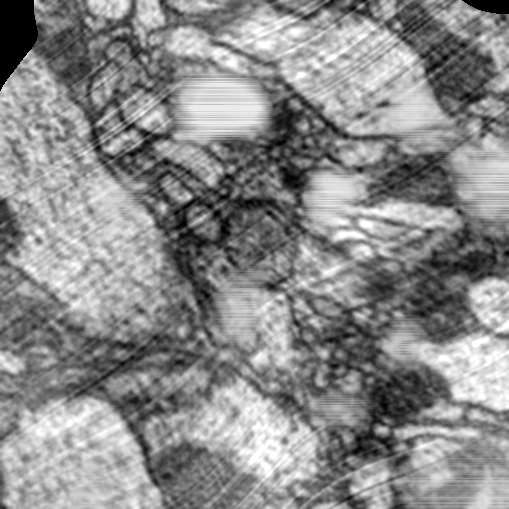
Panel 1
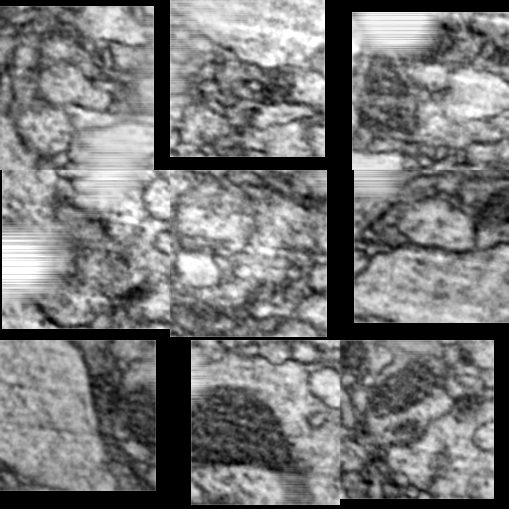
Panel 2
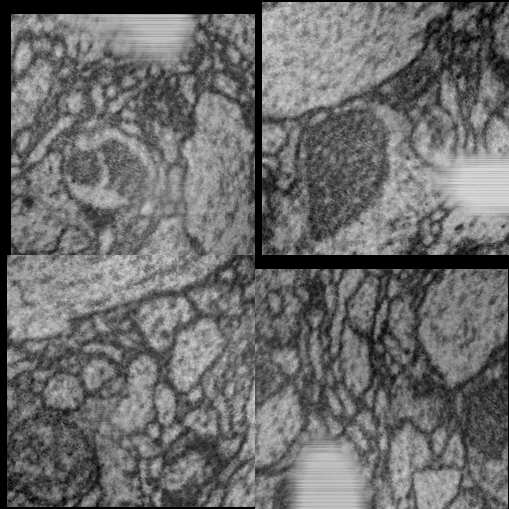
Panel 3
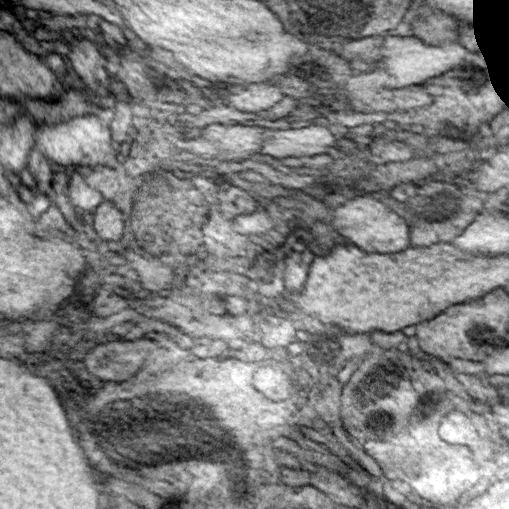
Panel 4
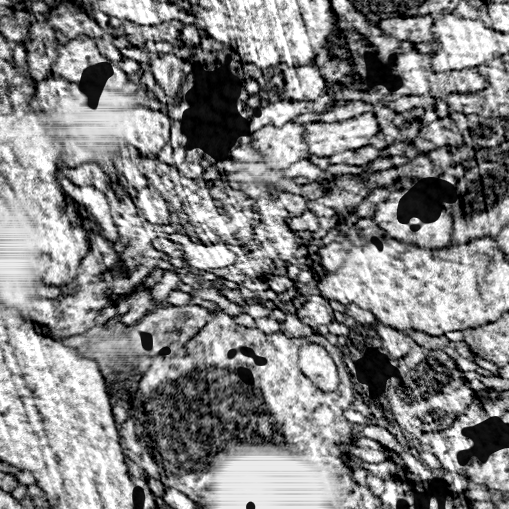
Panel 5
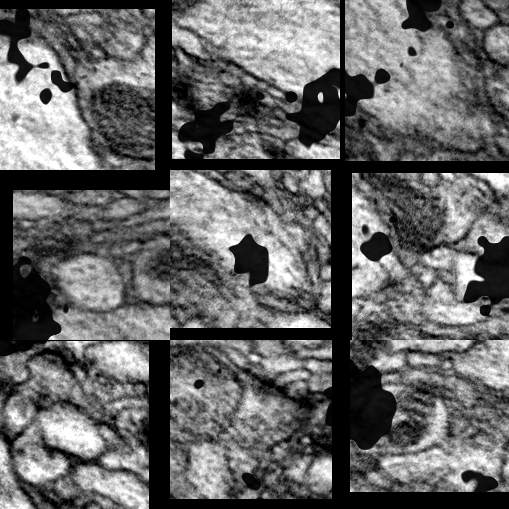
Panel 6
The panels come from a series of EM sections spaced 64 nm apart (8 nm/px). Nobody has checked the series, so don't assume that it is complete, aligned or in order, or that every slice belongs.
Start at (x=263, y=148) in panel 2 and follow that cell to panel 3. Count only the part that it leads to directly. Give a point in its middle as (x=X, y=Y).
(x=361, y=307)

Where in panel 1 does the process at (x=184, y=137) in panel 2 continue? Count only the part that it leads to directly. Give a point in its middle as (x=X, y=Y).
(x=267, y=183)

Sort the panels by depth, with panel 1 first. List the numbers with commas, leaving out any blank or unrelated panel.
1, 6, 3, 4, 5, 2

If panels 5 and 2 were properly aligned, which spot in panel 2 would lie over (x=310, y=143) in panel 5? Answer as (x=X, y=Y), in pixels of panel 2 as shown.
(x=316, y=146)

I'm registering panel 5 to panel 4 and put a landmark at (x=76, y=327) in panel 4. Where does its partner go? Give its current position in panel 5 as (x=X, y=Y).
(x=121, y=299)

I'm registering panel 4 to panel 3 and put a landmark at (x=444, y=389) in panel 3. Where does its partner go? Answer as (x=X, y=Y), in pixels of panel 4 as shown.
(x=315, y=60)

